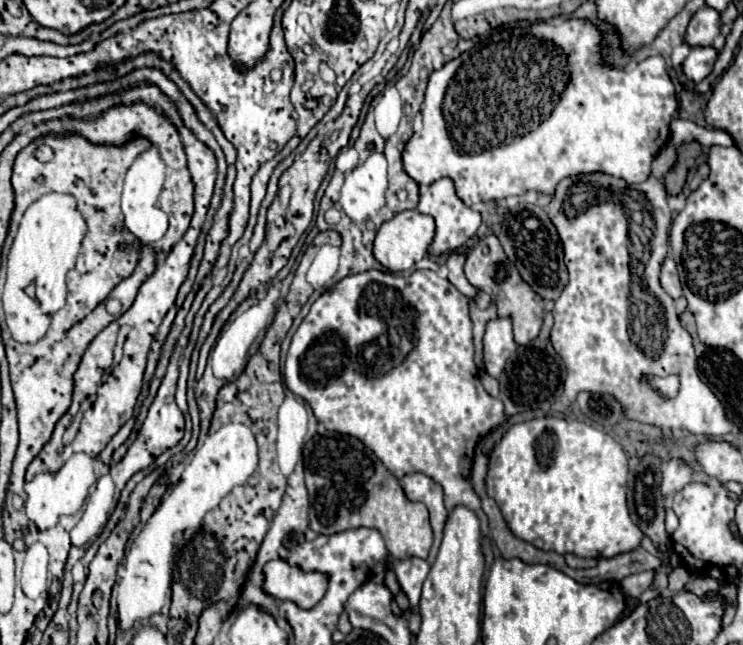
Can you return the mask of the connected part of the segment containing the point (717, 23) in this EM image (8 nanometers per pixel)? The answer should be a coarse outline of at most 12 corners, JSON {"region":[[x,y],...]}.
{"region":[[704,6],[686,30],[690,46],[712,46],[720,34],[720,12]]}

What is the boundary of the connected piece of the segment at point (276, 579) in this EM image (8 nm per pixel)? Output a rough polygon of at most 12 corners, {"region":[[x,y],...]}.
{"region":[[286,560],[264,568],[264,590],[308,610],[328,590],[328,576]]}

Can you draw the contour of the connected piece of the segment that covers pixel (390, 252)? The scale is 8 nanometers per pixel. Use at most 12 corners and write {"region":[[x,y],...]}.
{"region":[[404,210],[380,226],[374,256],[392,272],[428,254],[436,222]]}

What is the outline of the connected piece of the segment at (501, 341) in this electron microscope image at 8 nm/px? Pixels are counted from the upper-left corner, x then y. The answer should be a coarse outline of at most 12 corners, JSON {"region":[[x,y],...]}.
{"region":[[508,318],[488,322],[484,364],[492,378],[516,350]]}

